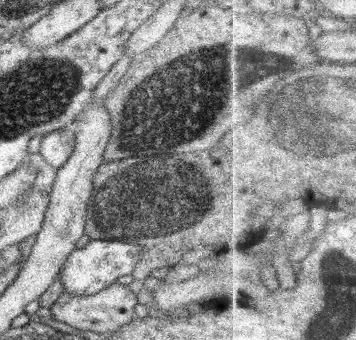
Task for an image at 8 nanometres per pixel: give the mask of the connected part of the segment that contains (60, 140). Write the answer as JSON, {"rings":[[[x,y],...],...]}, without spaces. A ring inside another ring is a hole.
{"rings":[[[63,128],[45,134],[38,153],[53,168],[61,168],[69,160],[75,148],[74,133],[73,128]]]}

